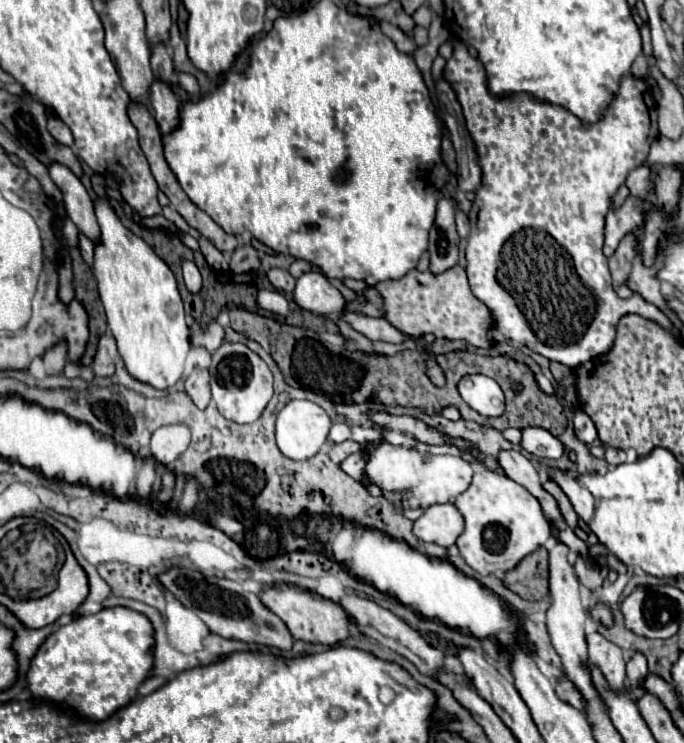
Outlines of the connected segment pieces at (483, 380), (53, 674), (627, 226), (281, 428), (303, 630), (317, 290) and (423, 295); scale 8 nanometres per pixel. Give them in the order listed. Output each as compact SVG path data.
M468 374L458 382L464 402L482 416L500 416L504 412L504 394L500 386L484 374Z
M118 606L104 608L92 616L78 616L70 624L60 626L54 634L50 634L38 648L26 676L28 690L34 698L50 700L58 704L58 708L66 708L70 712L78 712L78 716L86 716L86 720L106 720L106 716L112 716L116 710L124 708L136 696L138 686L150 676L154 664L152 646L154 630L144 614Z
M630 195L624 204L616 210L610 208L606 216L606 240L604 240L604 254L612 256L622 236L634 230L640 222L644 222L645 212L642 200Z
M292 400L276 420L276 446L290 460L308 460L324 446L332 420L314 402Z
M274 586L274 588L260 592L260 598L274 614L278 614L286 622L288 630L292 632L296 640L304 640L310 644L336 646L352 636L354 620L350 620L350 616L346 616L346 612L342 612L342 608L338 608L338 604L334 602L320 600L320 598L310 596L308 592L300 592L294 588L282 588L282 586Z
M304 272L296 280L294 300L300 308L314 314L342 314L346 308L346 298L322 272Z
M454 266L444 274L430 274L412 270L400 280L388 280L374 286L382 296L384 318L402 334L418 338L422 334L434 334L436 338L466 340L476 348L490 348L486 330L494 324L494 318L486 304L482 304L468 286L468 278L462 266Z

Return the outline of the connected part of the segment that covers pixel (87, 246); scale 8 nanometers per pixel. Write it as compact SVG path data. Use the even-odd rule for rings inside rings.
M80 234L80 252L82 252L82 258L88 266L92 266L92 260L94 260L94 244L92 240L88 240L86 236Z

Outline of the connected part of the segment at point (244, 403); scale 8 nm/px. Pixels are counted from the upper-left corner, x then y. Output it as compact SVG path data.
M224 342L212 354L208 370L210 370L210 378L214 382L214 386L210 386L212 398L216 400L220 414L238 424L258 420L258 416L262 414L262 410L266 408L268 400L274 394L272 372L266 366L266 362L242 342Z

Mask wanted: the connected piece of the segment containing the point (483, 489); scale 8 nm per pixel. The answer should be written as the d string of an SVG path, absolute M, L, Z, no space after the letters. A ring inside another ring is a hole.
M476 472L470 488L456 496L454 506L466 522L464 532L456 540L460 556L468 566L484 576L516 568L524 556L544 546L550 536L550 524L542 514L540 502L526 488L500 472Z

